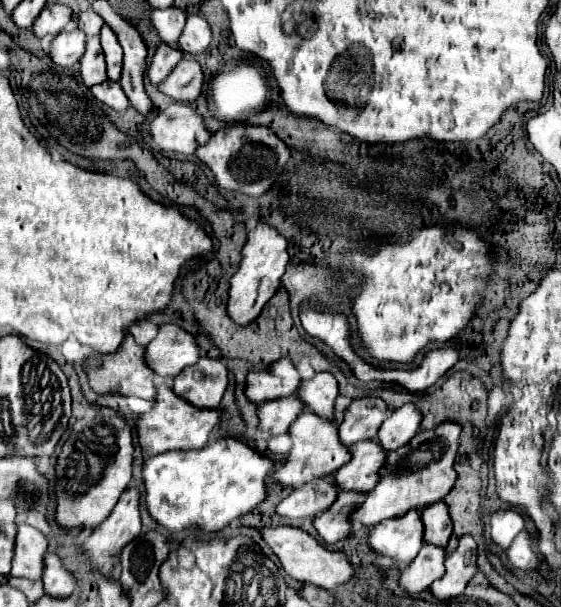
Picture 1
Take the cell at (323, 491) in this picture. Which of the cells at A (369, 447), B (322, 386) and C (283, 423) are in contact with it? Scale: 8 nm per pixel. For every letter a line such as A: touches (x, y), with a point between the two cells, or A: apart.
A: touches (335, 483)
B: apart
C: apart

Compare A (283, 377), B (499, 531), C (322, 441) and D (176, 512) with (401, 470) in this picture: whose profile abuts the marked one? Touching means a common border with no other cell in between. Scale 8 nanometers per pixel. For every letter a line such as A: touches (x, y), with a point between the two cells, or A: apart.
A: apart
B: apart
C: apart
D: apart

